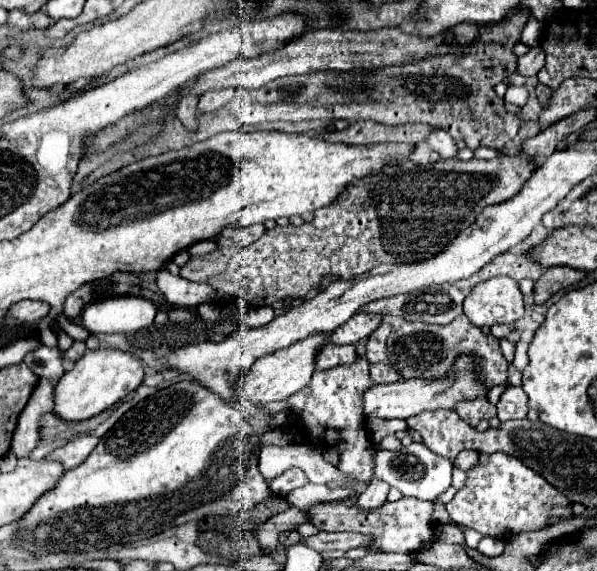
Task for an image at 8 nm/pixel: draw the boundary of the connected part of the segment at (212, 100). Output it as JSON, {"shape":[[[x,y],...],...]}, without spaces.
{"shape":[[[224,88],[224,90],[210,90],[206,94],[200,96],[198,102],[198,112],[202,114],[212,114],[216,110],[220,110],[224,104],[228,104],[234,98],[234,88]]]}

